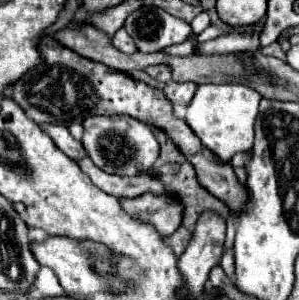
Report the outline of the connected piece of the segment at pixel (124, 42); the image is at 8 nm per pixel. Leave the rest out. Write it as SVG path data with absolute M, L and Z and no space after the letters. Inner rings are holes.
M119 28L119 30L113 34L111 42L113 42L113 46L115 46L117 50L121 50L123 54L133 54L133 52L137 52L137 46L135 46L133 38L131 38L123 28Z

